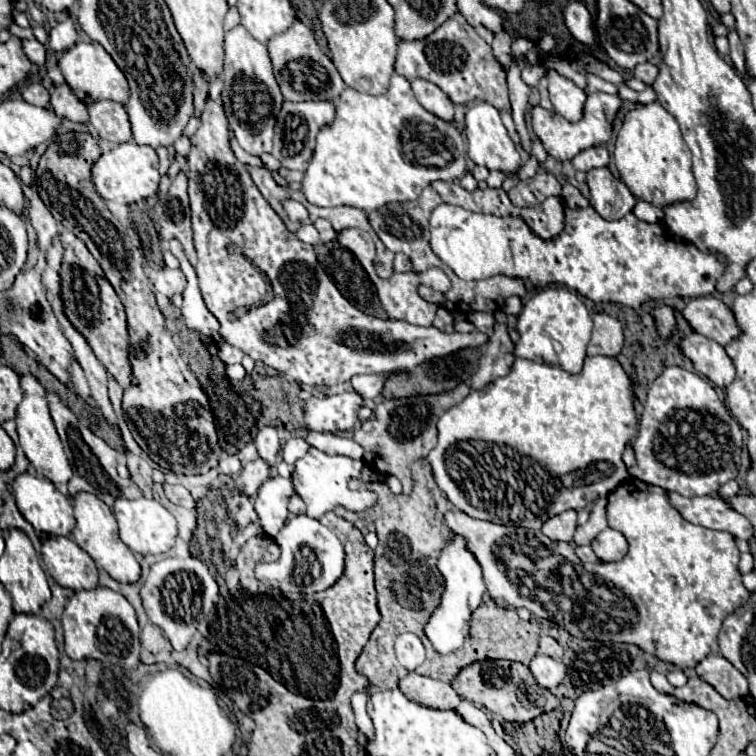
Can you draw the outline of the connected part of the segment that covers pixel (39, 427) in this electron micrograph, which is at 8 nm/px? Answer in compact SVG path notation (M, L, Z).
M22 376L22 390L24 390L24 398L18 404L16 410L16 426L18 426L18 436L20 436L20 446L26 454L26 458L30 460L30 464L36 468L36 472L44 474L48 480L52 480L54 484L66 484L72 478L72 468L70 462L64 454L60 436L54 428L52 416L48 412L48 400L46 400L46 390L40 386L40 382L34 376Z

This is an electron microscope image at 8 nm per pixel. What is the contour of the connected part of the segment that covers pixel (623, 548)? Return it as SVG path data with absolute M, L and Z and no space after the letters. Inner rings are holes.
M606 528L594 538L592 550L598 556L598 560L602 560L602 562L618 562L626 556L628 542L618 530Z

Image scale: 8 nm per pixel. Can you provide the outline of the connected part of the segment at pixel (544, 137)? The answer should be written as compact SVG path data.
M596 92L596 94L588 96L586 108L584 108L584 118L580 122L566 122L560 114L550 116L550 112L546 112L540 106L536 106L536 108L532 108L532 128L538 134L538 138L542 140L546 152L552 158L564 162L564 160L572 160L578 152L582 152L586 148L608 144L610 138L612 138L614 118L616 118L620 108L622 108L622 98L618 94L612 96L612 94Z

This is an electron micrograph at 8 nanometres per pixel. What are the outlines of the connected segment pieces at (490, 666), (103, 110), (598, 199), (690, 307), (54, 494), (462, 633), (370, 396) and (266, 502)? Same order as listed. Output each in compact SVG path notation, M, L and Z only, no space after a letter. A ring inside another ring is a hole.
M512 660L472 662L470 666L462 668L452 680L452 688L462 698L484 706L486 710L490 710L494 714L500 714L508 722L528 722L544 712L540 706L534 704L534 698L530 698L528 688L532 688L532 686L538 686L538 684L536 684L530 668L520 662L512 662Z
M98 100L88 106L90 124L100 132L102 140L110 142L130 142L130 122L122 104L112 100Z
M608 168L590 170L586 182L590 188L590 206L604 220L620 220L632 212L634 204L626 204L630 190L618 178L614 178Z
M714 296L692 298L684 308L684 318L702 336L726 346L742 334L732 310Z
M20 474L14 482L12 482L12 492L16 496L16 504L22 512L22 516L34 526L36 532L44 532L50 536L70 536L74 530L74 508L72 508L72 500L64 494L60 494L52 482L36 478L32 474Z
M452 534L446 546L442 548L438 556L438 570L442 572L446 580L446 590L442 594L442 602L438 610L432 614L432 618L426 624L426 636L432 642L434 650L440 654L450 654L462 646L466 640L466 634L470 630L470 614L474 608L478 608L486 596L486 584L482 580L482 568L474 554L466 546L466 538Z
M392 370L392 372L386 372L386 374L366 374L366 376L354 376L350 380L352 388L364 398L364 400L374 400L380 396L382 392L382 386L386 382L386 378L390 378L392 374L396 374L398 370Z
M268 478L256 498L256 512L260 524L268 536L276 536L288 518L288 498L294 494L294 486L284 478Z

